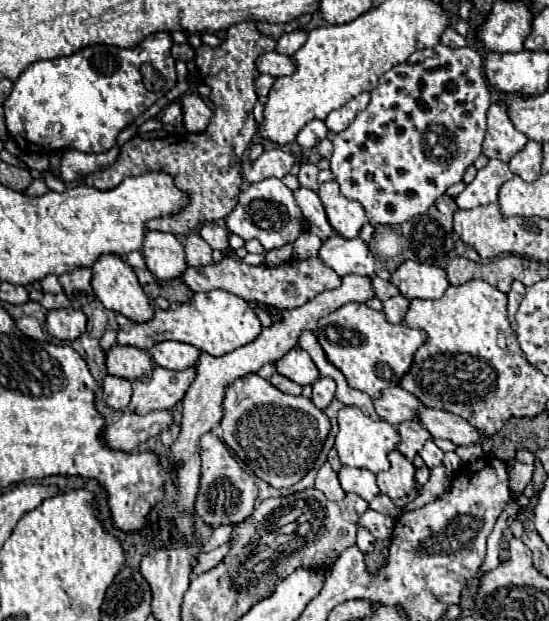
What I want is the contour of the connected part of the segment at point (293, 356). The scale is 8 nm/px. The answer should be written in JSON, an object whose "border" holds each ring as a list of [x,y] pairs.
{"border":[[[300,347],[290,349],[282,359],[276,361],[276,373],[292,379],[298,385],[310,385],[318,377],[318,369],[308,357],[308,353]]]}

